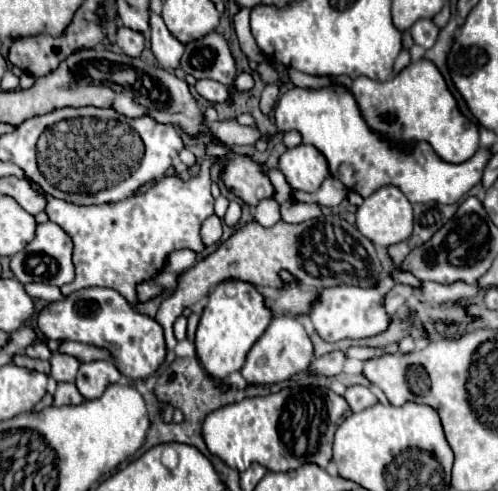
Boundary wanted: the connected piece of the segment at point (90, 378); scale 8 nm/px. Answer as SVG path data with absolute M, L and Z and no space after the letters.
M91 361L81 363L75 385L85 399L97 399L99 395L103 395L107 385L117 383L119 379L121 373L113 361Z

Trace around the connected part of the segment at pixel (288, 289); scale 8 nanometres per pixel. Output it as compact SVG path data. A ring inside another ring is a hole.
M281 273L281 277L285 279L285 287L281 289L283 291L283 297L279 301L273 301L273 299L267 299L267 305L273 309L273 311L279 311L279 313L285 313L285 315L305 315L311 307L311 303L315 301L317 293L319 291L301 291L299 285L295 283L295 279L289 275L289 273Z

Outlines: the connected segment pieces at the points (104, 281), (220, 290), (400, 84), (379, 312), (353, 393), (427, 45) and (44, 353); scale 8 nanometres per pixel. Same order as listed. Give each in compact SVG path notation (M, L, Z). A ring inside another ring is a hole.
M203 159L199 177L191 177L189 181L183 181L175 175L163 177L161 181L153 183L151 187L137 191L135 195L131 195L123 201L117 201L117 203L81 207L81 205L73 205L73 203L55 199L53 195L47 195L45 213L49 215L49 219L53 223L57 223L59 227L63 227L69 233L69 237L73 239L73 245L75 245L73 263L75 263L77 275L75 275L73 283L61 287L63 295L69 295L69 293L85 289L85 287L107 287L107 289L119 291L127 299L127 303L131 303L131 307L135 307L135 311L143 311L143 315L155 317L159 303L163 299L151 299L151 303L139 303L139 299L135 299L135 283L139 283L139 279L155 279L155 275L159 275L159 271L163 271L167 257L177 249L191 249L191 251L205 249L199 231L201 231L201 223L213 213L209 165L211 163L207 159Z
M227 279L219 283L207 297L207 305L203 309L197 335L195 335L195 349L199 363L213 379L225 379L233 371L239 371L245 363L245 357L253 343L263 335L271 321L271 311L267 311L267 305L263 303L261 291L239 279Z
M429 59L413 61L385 83L377 83L367 77L353 79L351 93L357 99L367 125L385 139L393 139L397 145L427 141L437 155L449 163L467 161L479 149L477 125L459 111L457 99L449 91L441 71Z
M385 275L385 279L379 281L379 285L371 287L371 289L347 287L347 285L323 289L319 293L319 303L315 303L315 307L311 307L311 311L307 313L307 317L311 319L311 323L313 323L315 331L319 333L319 337L325 339L325 341L363 339L363 337L377 335L377 333L385 331L387 325L389 325L389 317L387 317L381 301L383 301L383 295L393 285L395 285L395 281L389 275Z
M351 385L351 387L347 387L343 397L347 399L351 411L355 411L355 413L363 411L363 409L367 409L367 407L377 403L377 397L367 387L363 387L363 385Z
M419 19L409 31L411 31L415 45L423 49L431 49L439 37L439 27L431 19Z
M45 343L31 345L31 347L27 347L25 353L27 353L29 357L33 357L33 359L49 359L49 357L51 357L51 351L49 351L49 347L47 347Z

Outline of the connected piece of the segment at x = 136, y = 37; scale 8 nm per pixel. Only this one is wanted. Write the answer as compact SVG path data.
M119 27L117 29L117 45L121 51L129 57L139 57L145 45L145 37L139 31L131 31L129 27Z

